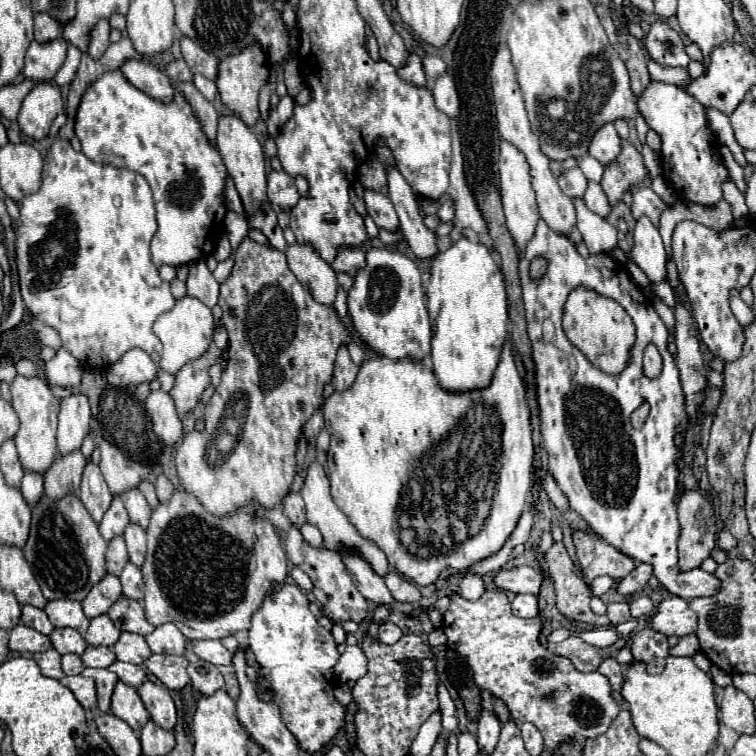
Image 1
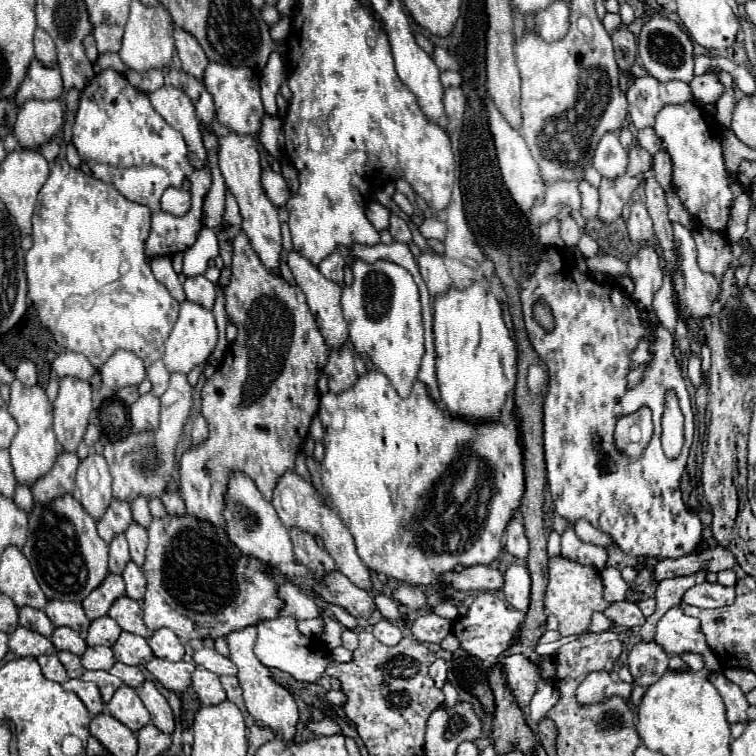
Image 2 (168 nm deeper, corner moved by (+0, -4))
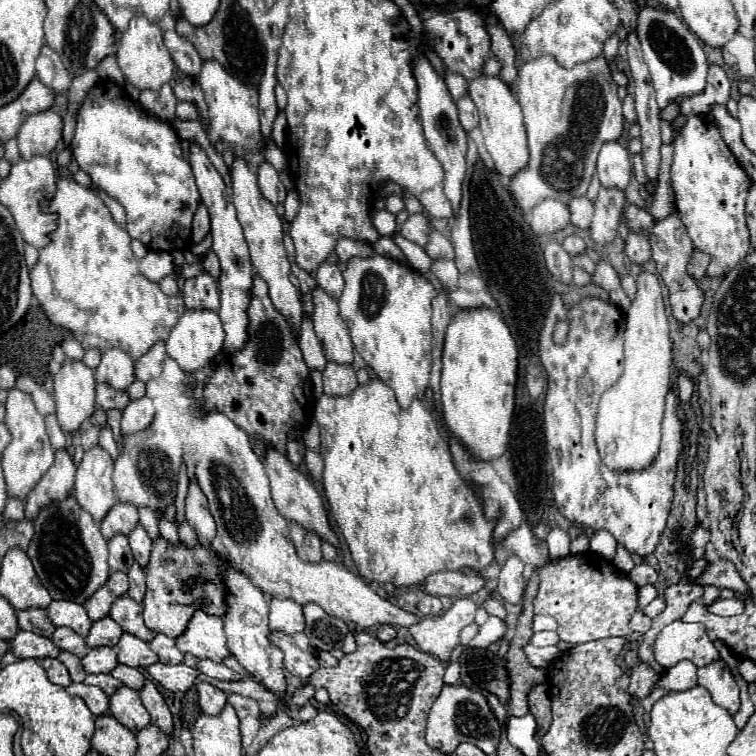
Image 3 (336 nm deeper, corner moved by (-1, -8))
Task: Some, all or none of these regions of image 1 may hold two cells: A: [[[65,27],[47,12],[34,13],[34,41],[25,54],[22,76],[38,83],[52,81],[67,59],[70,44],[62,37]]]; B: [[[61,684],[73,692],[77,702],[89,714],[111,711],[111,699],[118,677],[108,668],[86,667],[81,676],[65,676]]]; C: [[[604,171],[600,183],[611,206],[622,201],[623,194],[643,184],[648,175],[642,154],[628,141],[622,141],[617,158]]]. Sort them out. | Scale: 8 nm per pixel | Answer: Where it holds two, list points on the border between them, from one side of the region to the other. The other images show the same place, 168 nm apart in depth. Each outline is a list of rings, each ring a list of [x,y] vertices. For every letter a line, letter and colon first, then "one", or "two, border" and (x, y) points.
A: two, border (61, 37), (59, 36), (49, 41), (34, 41)
B: two, border (81, 676), (88, 676), (94, 682), (98, 711)
C: one

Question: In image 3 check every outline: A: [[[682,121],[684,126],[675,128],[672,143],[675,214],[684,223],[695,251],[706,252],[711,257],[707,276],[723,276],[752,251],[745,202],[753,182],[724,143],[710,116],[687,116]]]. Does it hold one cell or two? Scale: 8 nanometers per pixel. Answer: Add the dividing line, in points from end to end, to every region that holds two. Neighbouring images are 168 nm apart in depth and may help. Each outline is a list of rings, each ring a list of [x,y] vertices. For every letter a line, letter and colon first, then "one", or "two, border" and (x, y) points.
A: one

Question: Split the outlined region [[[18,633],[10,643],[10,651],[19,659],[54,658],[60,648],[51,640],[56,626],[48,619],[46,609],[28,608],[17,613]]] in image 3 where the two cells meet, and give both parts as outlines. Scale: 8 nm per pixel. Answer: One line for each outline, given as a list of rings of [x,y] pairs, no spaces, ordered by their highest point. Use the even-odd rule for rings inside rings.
[[[28,608],[17,613],[19,629],[40,633],[51,638],[56,626],[48,619],[46,609]]]
[[[21,629],[10,643],[10,651],[19,659],[35,658],[38,661],[48,657],[57,659],[60,655],[60,648],[54,645],[51,638]]]

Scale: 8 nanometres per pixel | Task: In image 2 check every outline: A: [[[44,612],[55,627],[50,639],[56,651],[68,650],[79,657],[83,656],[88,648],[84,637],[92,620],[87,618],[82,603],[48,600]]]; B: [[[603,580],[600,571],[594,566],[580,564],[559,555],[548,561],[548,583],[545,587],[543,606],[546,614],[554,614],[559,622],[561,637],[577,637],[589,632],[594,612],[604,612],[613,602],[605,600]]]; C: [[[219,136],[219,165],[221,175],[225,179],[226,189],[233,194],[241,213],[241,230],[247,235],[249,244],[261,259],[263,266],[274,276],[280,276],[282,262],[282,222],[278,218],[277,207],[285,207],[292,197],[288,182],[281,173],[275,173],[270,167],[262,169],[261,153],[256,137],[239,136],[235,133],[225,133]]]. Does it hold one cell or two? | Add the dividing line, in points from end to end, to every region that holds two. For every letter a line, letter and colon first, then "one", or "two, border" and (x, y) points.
A: two, border (55, 627), (63, 625), (72, 627), (83, 637)
B: one
C: two, border (262, 169), (260, 173), (262, 190), (276, 207)

